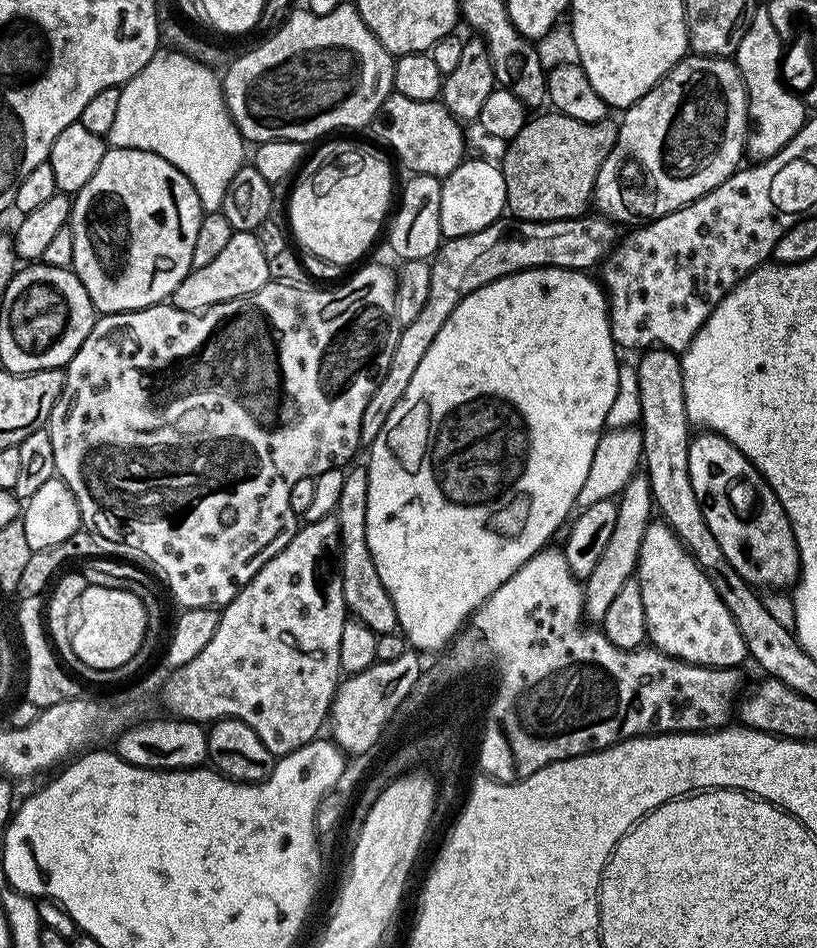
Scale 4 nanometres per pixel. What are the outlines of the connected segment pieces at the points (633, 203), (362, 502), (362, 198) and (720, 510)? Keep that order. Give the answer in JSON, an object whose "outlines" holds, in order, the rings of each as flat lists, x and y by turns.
{"outlines":[[[685,55,684,59,677,62,642,98,638,98,638,102,634,102,629,108,623,109,621,116,624,117,619,117,618,120,620,129,618,130,618,138,614,142,614,150,610,150,606,162,602,162,602,170,598,170,596,188,592,192,595,211,613,222,621,222,620,220,651,222,657,220,659,216,670,214,674,210,702,198,707,192,714,190,722,182,726,182,726,178,730,178,733,172,741,167,742,161,745,159,746,141,750,127,748,92,744,89,744,79,740,77,740,71,737,70,731,59,722,56]],[[360,466,360,468,349,467,344,474,344,481,342,482,342,498,338,498,338,506,334,513,338,526,340,527,340,555,338,563,340,566,340,577,342,578,342,594,344,601,348,607,349,613,355,619,361,620,366,626,370,626,370,630,374,630,377,636,385,636,391,632,397,631,398,628,398,610,394,610,394,602,390,602,390,594,386,594,386,586,382,586,382,578,378,578,378,566,374,566,374,558,370,558,370,546,366,544,366,494,368,493,368,469]],[[344,152,322,165,293,190,287,223,295,243,297,240,318,259,328,264,355,265,365,259,363,256,375,242,380,227,381,232,385,227,391,200,393,203,391,166,372,152]],[[704,430,696,435,690,440,690,482,694,486,694,494,698,494,706,526,710,526,714,538,718,538,718,546,722,546,722,554,730,558,730,566,742,574,745,582,757,589,772,587,784,590,795,585,800,575,800,555,792,523,782,502,778,502,774,490,765,482,764,475,749,462,742,450,738,450,738,446,717,432]]]}

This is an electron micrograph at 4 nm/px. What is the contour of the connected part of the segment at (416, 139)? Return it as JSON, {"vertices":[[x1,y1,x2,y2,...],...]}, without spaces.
{"vertices":[[393,91,378,110,375,128,377,138,392,148,393,154,409,168,409,173,417,176,446,177,466,159,461,121,452,116,439,99,414,102,414,98]]}

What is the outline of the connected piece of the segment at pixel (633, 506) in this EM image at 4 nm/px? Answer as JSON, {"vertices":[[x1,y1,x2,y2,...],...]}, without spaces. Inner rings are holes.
{"vertices":[[644,474,634,475,630,478,630,482,626,482,616,500,616,517,614,530,610,533,610,542,606,542,594,570,590,570,590,574,583,581,584,615,589,621,603,621,606,609,610,607,610,602,614,602,618,590,622,590,622,586,626,586,626,582,635,577,638,550,642,550,642,534,646,534,653,520,654,505,648,477]]}

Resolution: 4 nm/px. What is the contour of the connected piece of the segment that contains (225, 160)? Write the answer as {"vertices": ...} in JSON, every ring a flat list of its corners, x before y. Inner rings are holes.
{"vertices":[[175,50,156,51,150,62,120,88,118,114,106,140,113,148,146,150,178,166,190,178,204,212,220,211,230,178,246,164,246,141,228,112,221,77]]}

